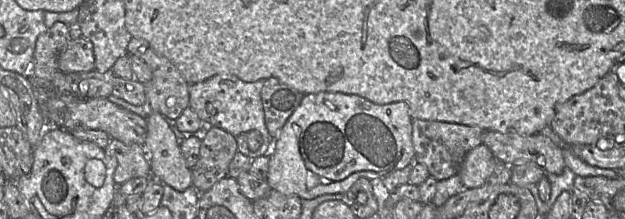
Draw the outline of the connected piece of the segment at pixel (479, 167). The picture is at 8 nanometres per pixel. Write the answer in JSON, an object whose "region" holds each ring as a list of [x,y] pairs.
{"region":[[[481,144],[466,154],[457,174],[466,189],[476,188],[492,174],[496,161],[489,148]]]}

